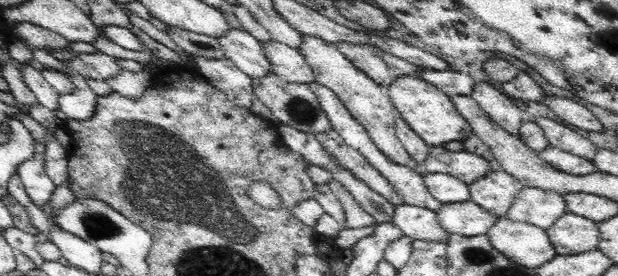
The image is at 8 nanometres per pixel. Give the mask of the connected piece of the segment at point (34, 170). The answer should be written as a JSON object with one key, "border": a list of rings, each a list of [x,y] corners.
{"border":[[[35,142],[33,157],[25,160],[18,165],[17,173],[24,183],[27,195],[34,204],[42,207],[52,194],[54,183],[44,170],[44,150],[45,145]]]}

